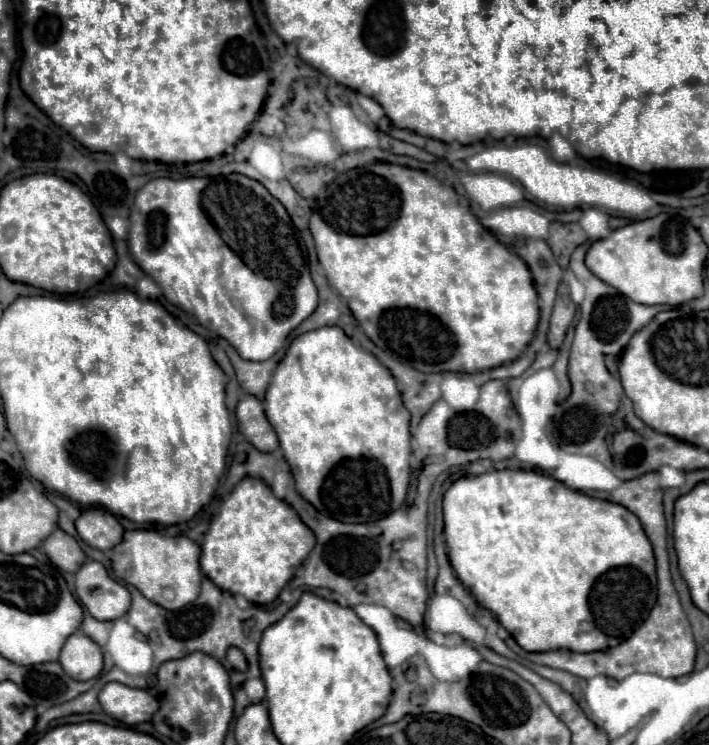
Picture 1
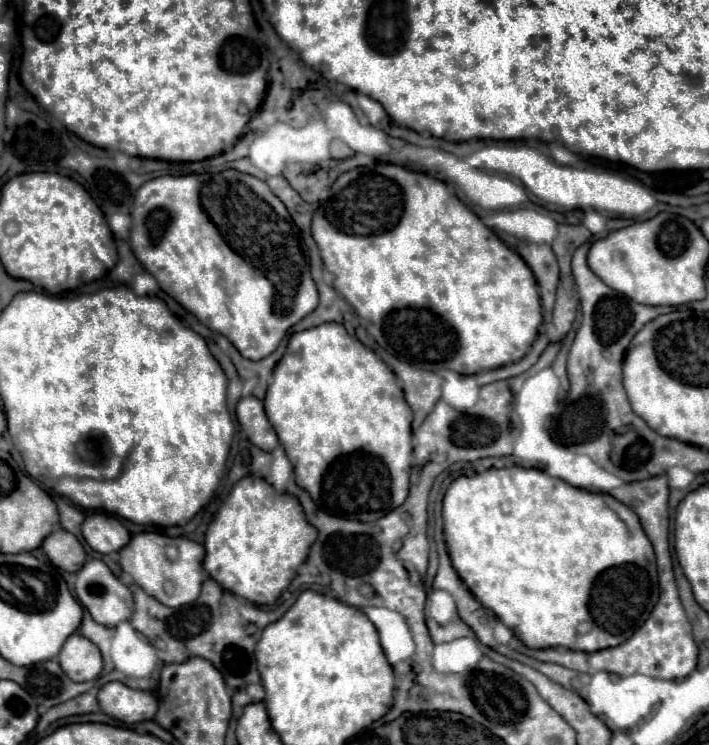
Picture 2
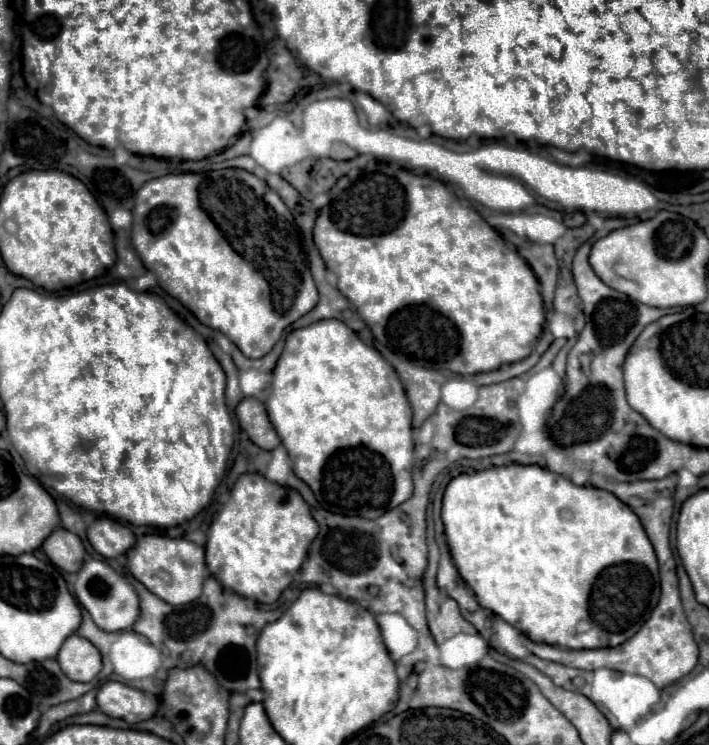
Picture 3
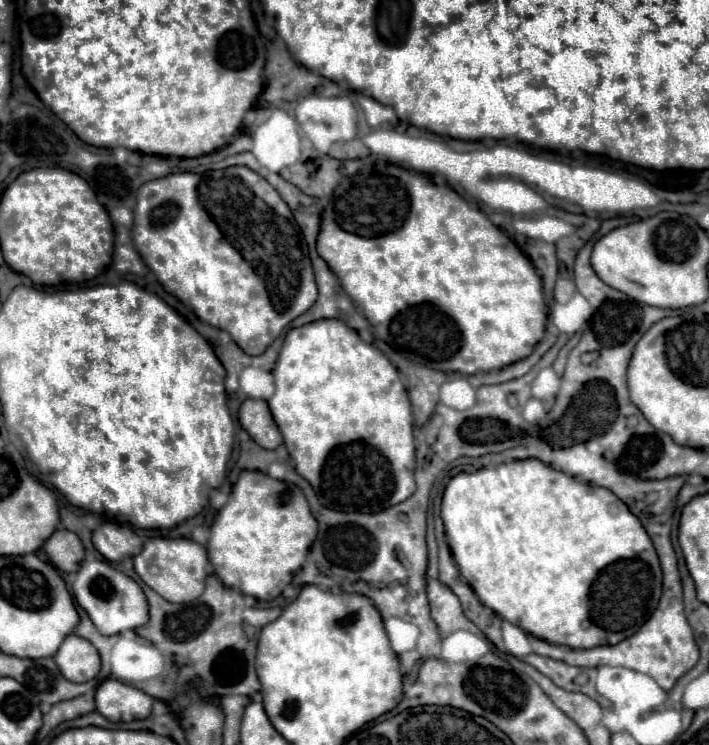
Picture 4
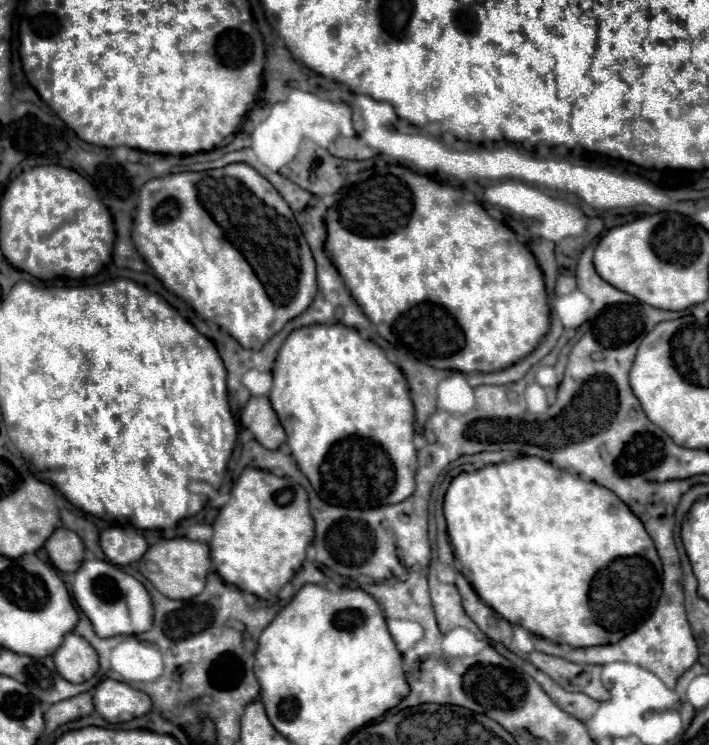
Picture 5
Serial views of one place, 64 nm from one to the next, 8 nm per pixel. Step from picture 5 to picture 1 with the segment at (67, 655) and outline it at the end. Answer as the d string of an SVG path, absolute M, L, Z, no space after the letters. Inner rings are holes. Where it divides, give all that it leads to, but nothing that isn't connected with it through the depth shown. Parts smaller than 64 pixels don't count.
M76 632L66 640L58 662L70 678L92 680L102 672L102 650L86 634Z

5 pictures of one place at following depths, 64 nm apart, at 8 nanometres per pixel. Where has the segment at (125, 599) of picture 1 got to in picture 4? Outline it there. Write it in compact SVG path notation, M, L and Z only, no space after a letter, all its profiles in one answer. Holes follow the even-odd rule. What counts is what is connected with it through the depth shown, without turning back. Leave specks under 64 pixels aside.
M84 560L72 584L72 592L80 608L86 610L98 632L104 636L136 630L148 624L148 602L138 582L112 568L104 560Z

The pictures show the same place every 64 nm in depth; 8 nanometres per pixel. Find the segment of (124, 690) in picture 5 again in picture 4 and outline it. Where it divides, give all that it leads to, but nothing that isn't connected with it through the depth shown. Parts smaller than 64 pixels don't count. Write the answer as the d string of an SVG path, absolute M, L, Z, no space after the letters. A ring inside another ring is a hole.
M104 680L96 690L96 710L112 722L132 722L150 716L154 698L118 680Z

